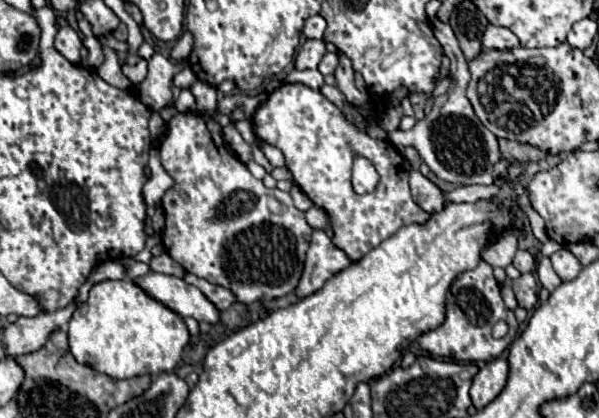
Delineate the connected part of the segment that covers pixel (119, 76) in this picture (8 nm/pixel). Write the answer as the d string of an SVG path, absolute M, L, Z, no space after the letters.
M113 49L107 51L105 61L103 61L103 65L97 69L97 73L99 73L99 77L105 79L109 85L115 85L115 87L119 87L119 89L131 89L131 81L123 75L121 65L119 65L119 57L117 57L117 53L115 53Z

